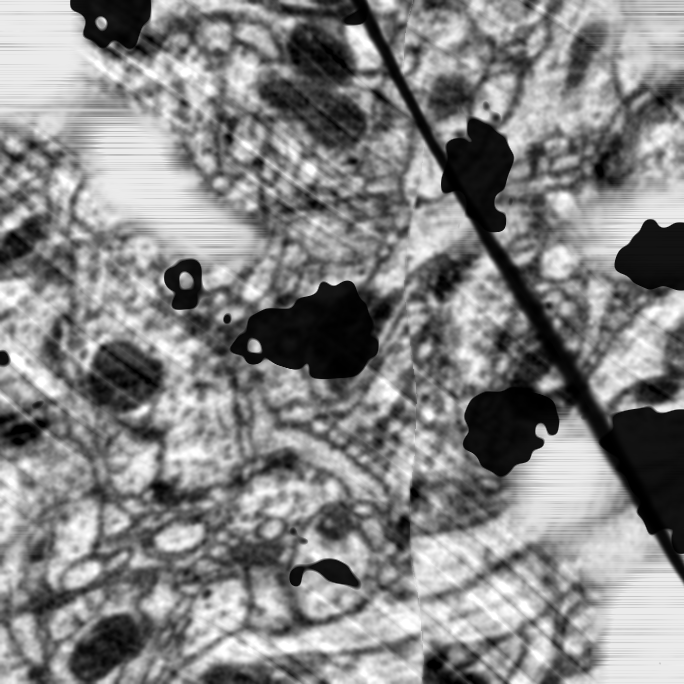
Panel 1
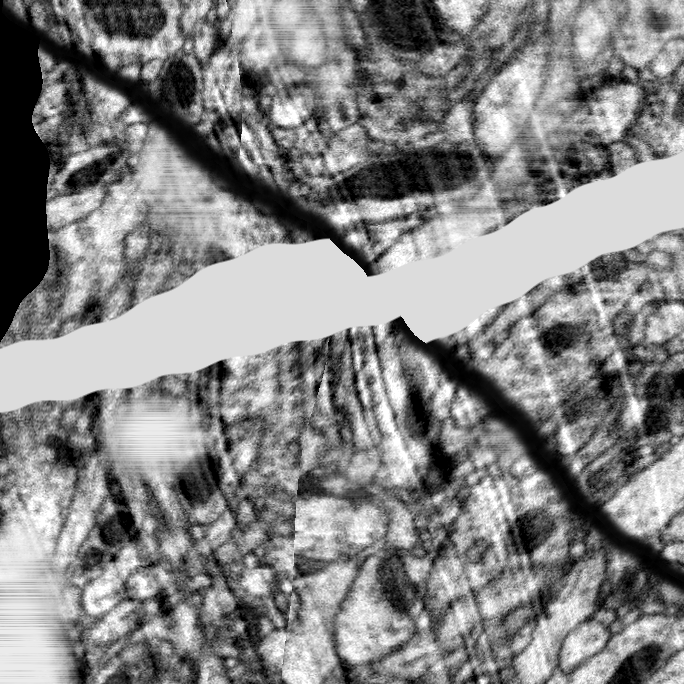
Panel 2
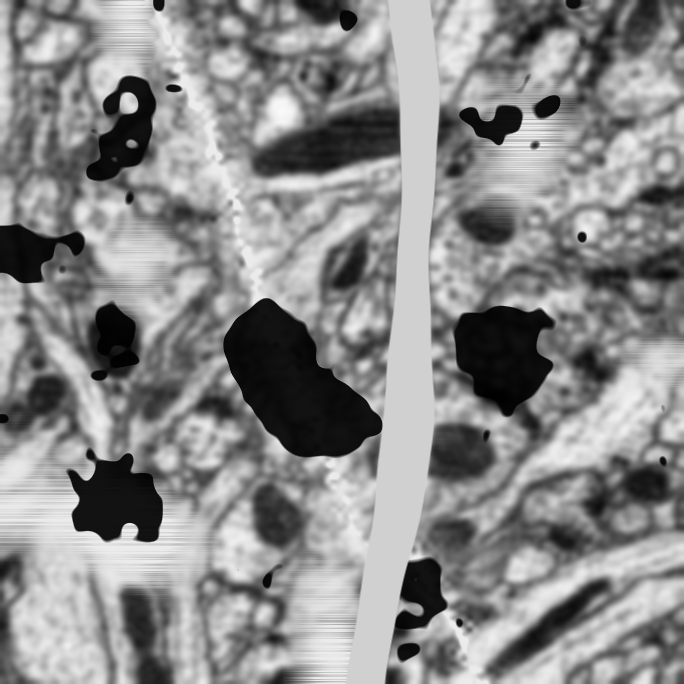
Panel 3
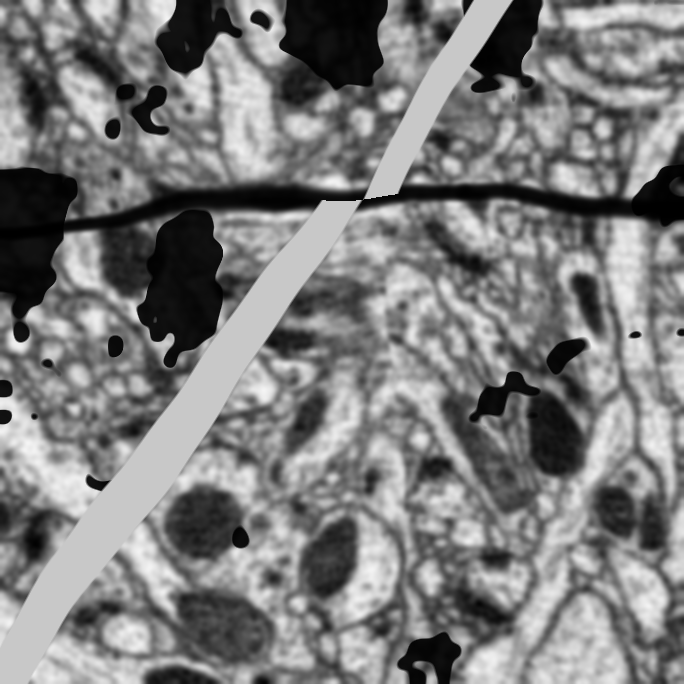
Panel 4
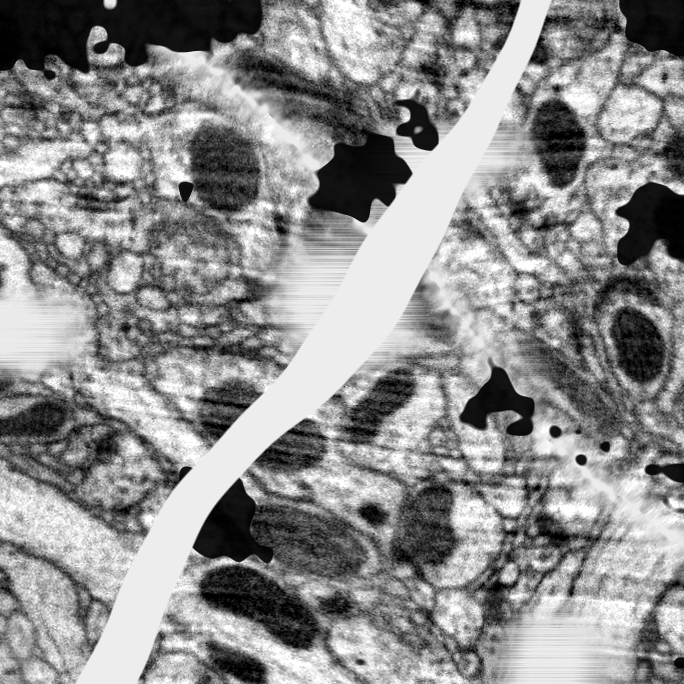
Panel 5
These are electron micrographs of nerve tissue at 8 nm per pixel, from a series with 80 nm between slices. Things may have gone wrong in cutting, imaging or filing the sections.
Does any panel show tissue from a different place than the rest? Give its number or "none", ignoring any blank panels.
none

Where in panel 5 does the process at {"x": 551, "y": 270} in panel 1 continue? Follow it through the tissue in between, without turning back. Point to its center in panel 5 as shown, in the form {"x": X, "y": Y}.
{"x": 122, "y": 163}

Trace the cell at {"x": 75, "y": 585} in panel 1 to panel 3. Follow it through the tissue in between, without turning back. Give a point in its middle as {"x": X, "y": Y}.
{"x": 73, "y": 449}

